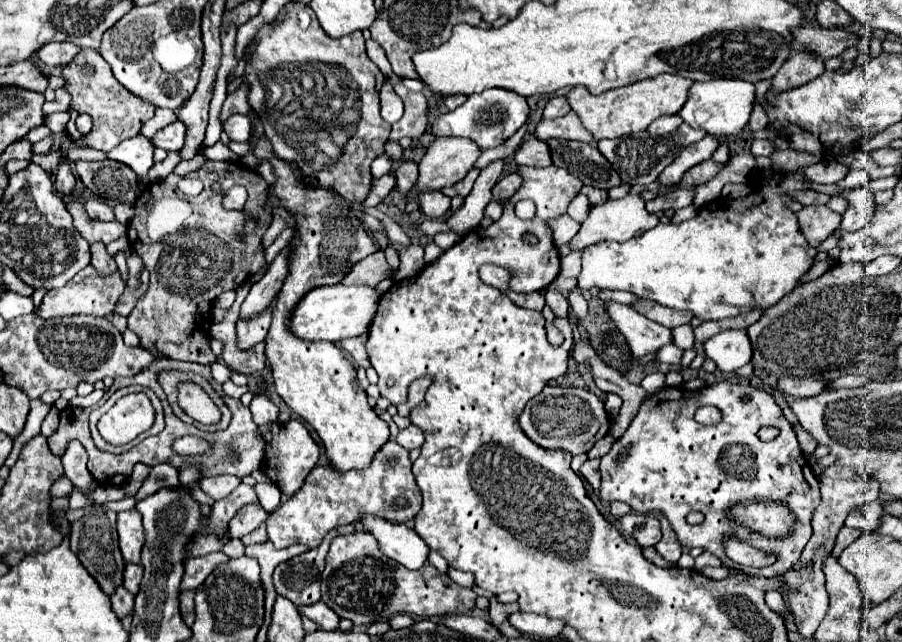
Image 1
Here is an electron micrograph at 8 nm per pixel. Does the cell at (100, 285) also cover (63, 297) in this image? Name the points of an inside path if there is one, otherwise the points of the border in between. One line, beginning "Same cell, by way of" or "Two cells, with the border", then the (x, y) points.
Same cell, by way of (82, 292)

